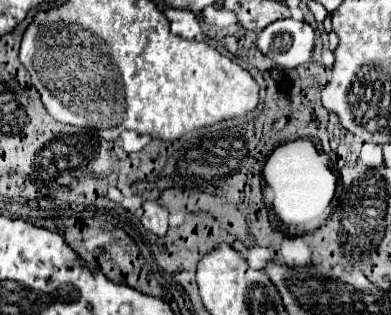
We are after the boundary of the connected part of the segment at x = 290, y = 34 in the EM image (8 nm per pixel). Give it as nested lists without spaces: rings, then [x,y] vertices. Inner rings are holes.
[[[295,19],[273,21],[257,37],[257,49],[285,69],[293,69],[293,63],[307,63],[313,45],[315,31]]]

